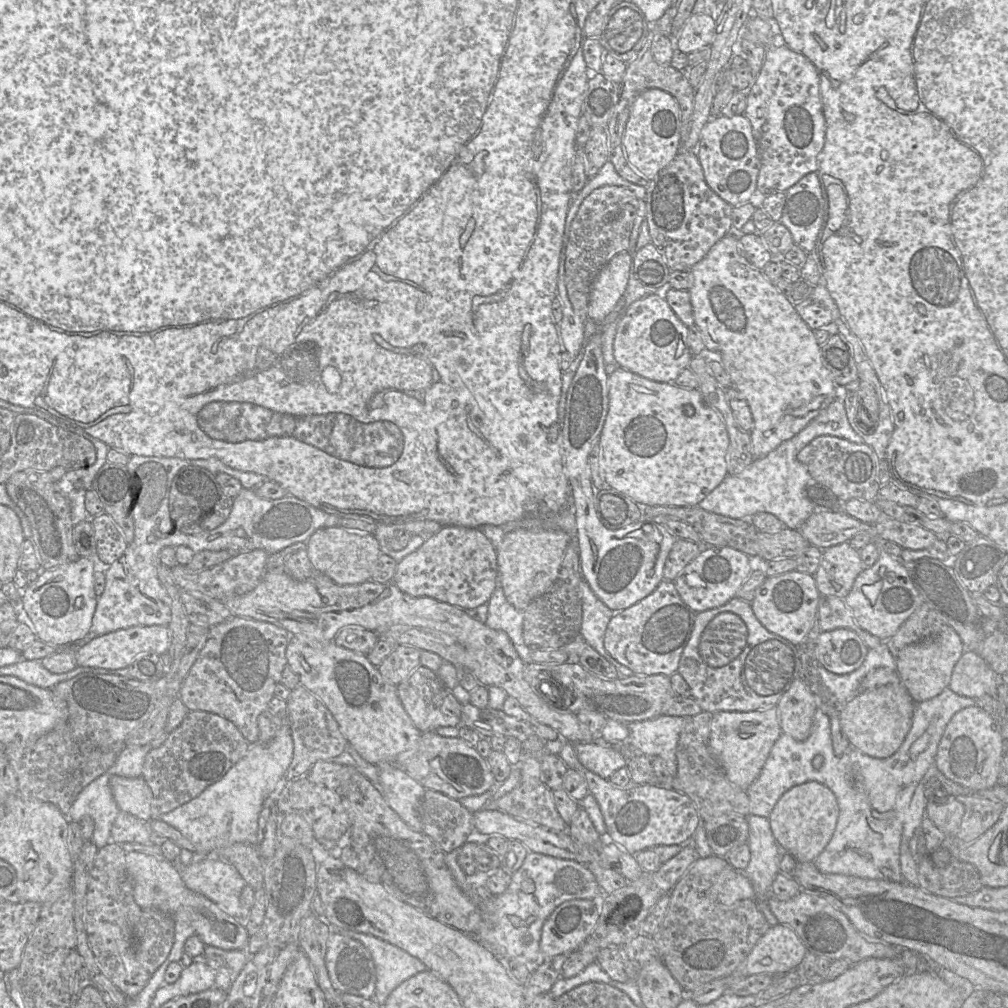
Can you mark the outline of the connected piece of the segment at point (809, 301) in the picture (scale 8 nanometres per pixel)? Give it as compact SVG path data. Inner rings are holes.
M821 283L814 286L806 300L794 305L800 317L812 330L829 325L841 317L830 292Z

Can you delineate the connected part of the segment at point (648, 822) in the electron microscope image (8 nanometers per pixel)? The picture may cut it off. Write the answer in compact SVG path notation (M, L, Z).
M565 741L560 756L568 768L578 771L587 781L603 815L608 840L618 844L627 852L636 853L659 845L681 845L691 842L700 822L703 822L693 801L673 788L655 784L617 787L599 775L586 769L578 760L575 743Z

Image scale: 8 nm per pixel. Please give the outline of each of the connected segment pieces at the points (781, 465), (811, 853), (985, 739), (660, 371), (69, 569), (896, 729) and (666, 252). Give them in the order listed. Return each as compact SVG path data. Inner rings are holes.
M838 387L838 396L822 410L809 424L791 439L781 443L766 456L754 460L737 474L728 474L697 507L708 512L733 519L749 519L765 512L777 517L786 528L798 529L816 510L816 505L808 498L807 488L812 483L807 467L797 456L815 438L824 435L844 438L856 444L865 443L848 421L843 400L843 389Z
M808 781L786 791L775 804L768 820L780 848L798 862L813 862L831 840L838 816L835 794L822 783Z
M979 706L966 707L949 721L938 745L935 764L950 780L979 792L998 784L1003 758L1003 737L996 717Z
M656 293L634 301L617 326L613 343L619 367L658 382L674 382L689 367L693 353L688 344L688 327L677 317L665 298Z
M88 558L43 571L38 579L22 592L22 604L38 640L57 646L73 646L91 632L98 597L94 590L95 564Z
M902 682L888 684L860 692L842 708L840 723L851 747L871 757L888 758L900 748L910 731L915 707Z
M679 152L668 166L658 172L646 188L645 202L651 243L661 252L671 271L691 271L719 240L730 233L738 239L739 236L746 235L741 231L733 231L731 218L733 207L707 185L695 152Z

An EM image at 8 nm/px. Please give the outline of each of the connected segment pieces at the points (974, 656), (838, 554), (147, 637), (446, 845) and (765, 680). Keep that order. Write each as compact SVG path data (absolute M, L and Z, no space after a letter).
M965 650L953 669L948 688L958 695L977 699L983 695L996 695L999 681L1000 677L977 652Z
M848 542L826 548L813 574L817 590L822 596L845 598L864 568L859 551Z
M134 626L95 637L76 650L79 667L104 668L109 670L128 667L142 653L167 653L171 645L171 632L168 626Z
M426 789L420 804L422 831L445 853L461 847L475 829L474 813L459 800Z
M732 598L722 606L697 612L693 629L680 657L677 673L687 682L691 697L702 711L748 712L774 707L801 668L797 646L769 632L755 617L749 602Z

